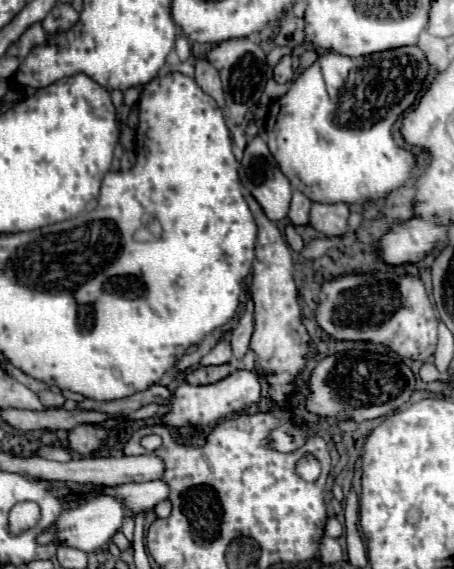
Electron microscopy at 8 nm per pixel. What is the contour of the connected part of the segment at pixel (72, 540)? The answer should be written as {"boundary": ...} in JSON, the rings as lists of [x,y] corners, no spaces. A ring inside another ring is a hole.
{"boundary":[[[94,496],[88,502],[84,502],[82,506],[74,508],[74,510],[66,510],[58,522],[40,536],[42,542],[48,540],[58,540],[60,544],[84,550],[84,552],[94,552],[98,548],[102,548],[118,530],[122,528],[122,502],[116,500],[114,496]]]}

